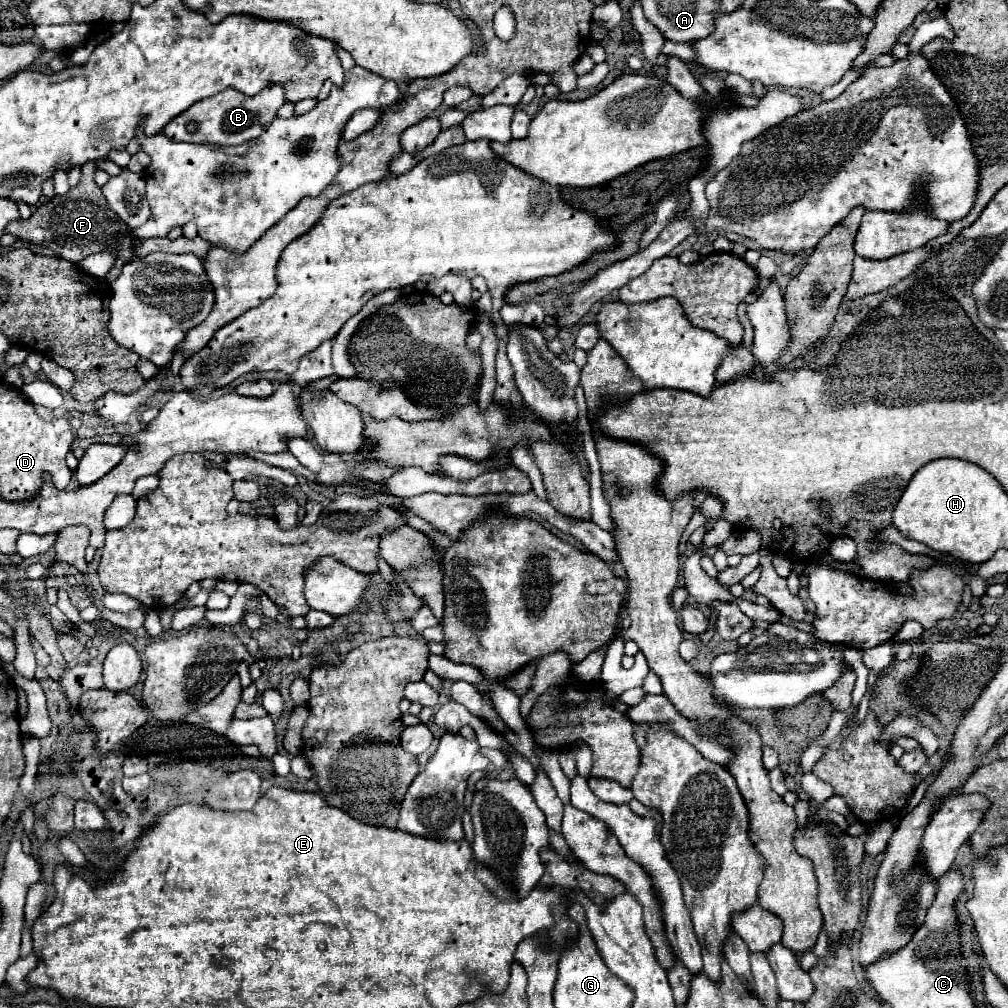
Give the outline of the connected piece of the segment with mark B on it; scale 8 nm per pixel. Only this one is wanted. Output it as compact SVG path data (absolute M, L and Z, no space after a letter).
M267 85L261 93L247 97L239 91L221 91L219 95L201 99L195 107L189 107L183 115L177 115L175 121L167 123L163 133L171 141L185 143L211 143L211 145L241 145L255 139L261 133L261 127L271 123L277 117L277 109L285 103L285 89L279 85Z

